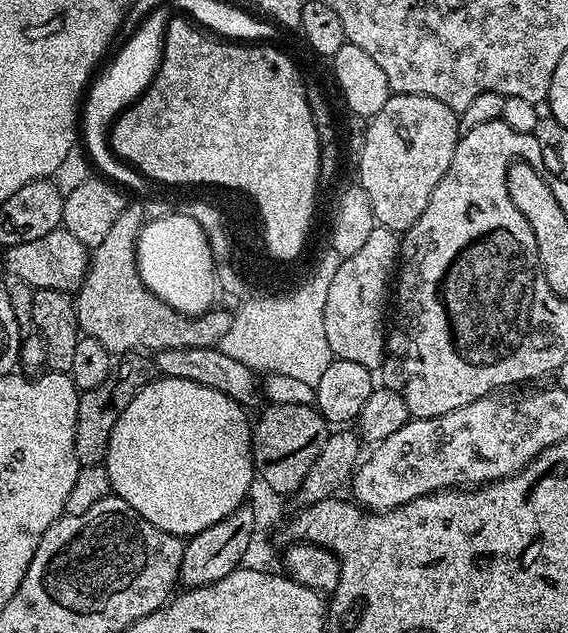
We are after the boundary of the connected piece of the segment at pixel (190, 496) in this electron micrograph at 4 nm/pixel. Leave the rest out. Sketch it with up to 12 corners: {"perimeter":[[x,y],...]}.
{"perimeter":[[154,378],[119,414],[112,495],[188,538],[255,484],[242,405]]}

